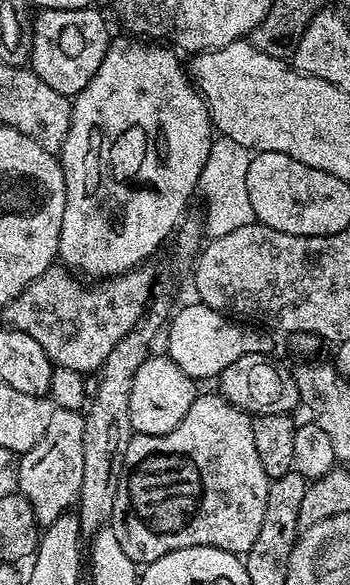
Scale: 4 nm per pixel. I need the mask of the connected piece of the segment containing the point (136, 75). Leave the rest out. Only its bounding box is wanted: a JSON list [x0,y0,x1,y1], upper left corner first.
[58,37,214,277]

